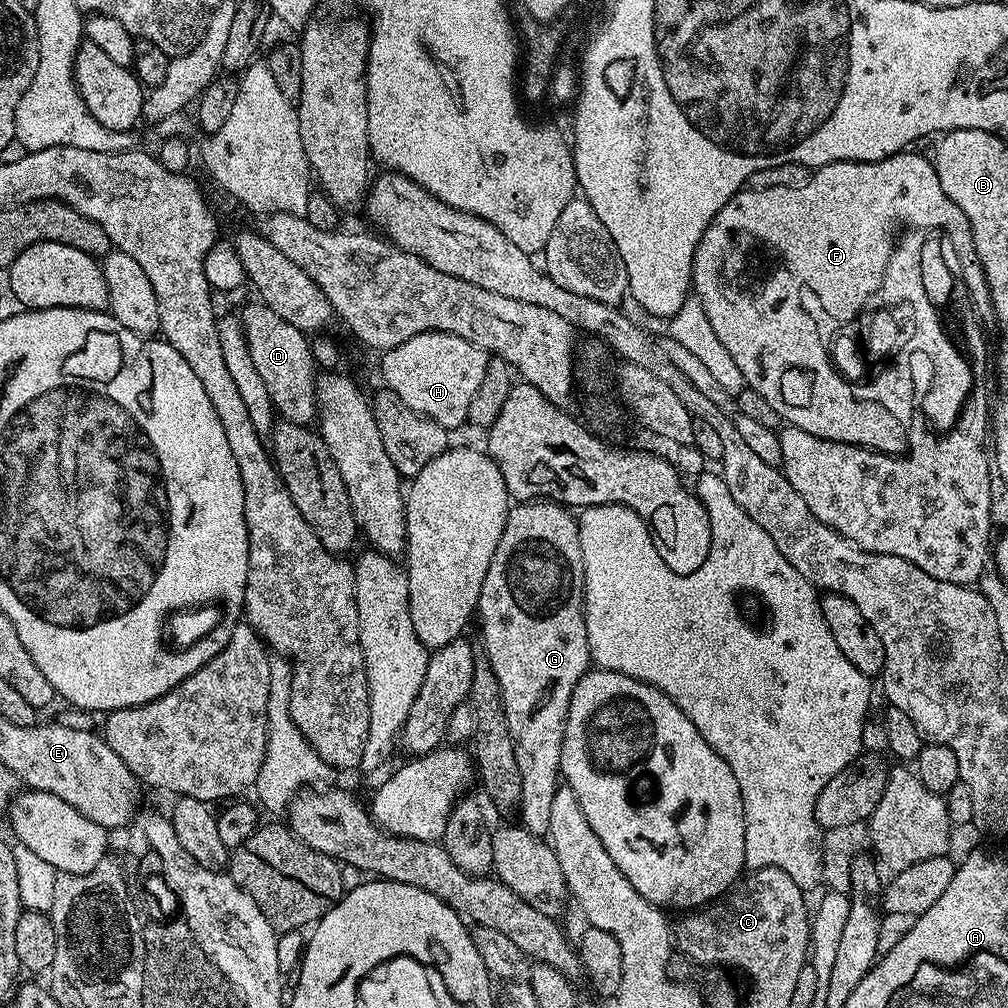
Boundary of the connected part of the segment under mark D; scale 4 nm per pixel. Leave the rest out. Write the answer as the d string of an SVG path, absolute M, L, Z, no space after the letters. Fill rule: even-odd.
M255 302L242 315L244 337L248 340L250 358L254 358L254 370L262 374L262 382L272 397L272 407L291 424L311 425L318 416L316 386L318 367L312 359L312 345L302 329L280 318L263 302Z

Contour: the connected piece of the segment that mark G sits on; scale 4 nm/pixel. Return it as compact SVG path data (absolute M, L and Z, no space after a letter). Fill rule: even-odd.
M541 498L516 502L509 507L506 526L502 530L502 538L498 538L498 550L494 550L494 558L490 558L490 566L486 570L486 579L482 581L482 594L478 605L478 624L479 620L480 636L484 639L485 653L483 652L483 655L494 670L494 678L498 678L498 686L504 699L506 722L510 722L510 738L514 738L514 754L518 758L518 770L522 774L522 798L518 809L519 823L530 834L544 838L547 837L550 830L550 806L554 803L554 794L562 780L560 774L562 738L566 730L566 714L570 710L570 698L574 694L574 686L578 686L578 682L590 668L586 622L584 621L584 567L582 566L580 526L577 517L565 505L558 504L554 500Z

